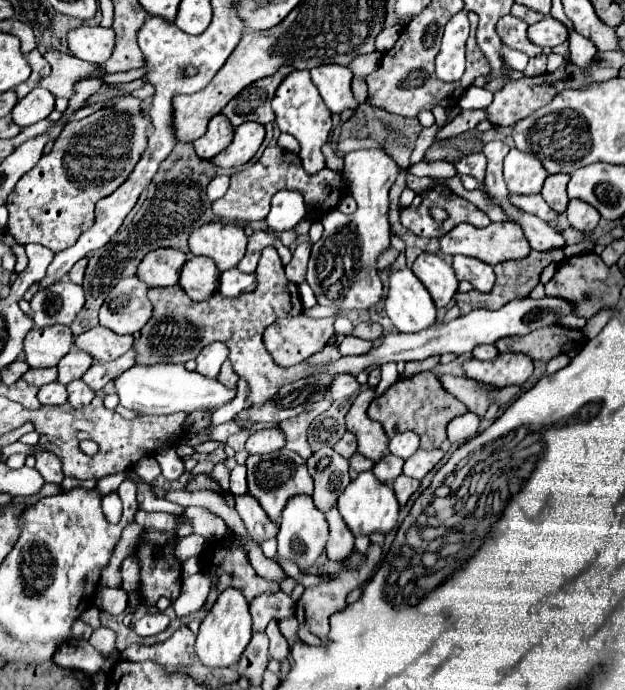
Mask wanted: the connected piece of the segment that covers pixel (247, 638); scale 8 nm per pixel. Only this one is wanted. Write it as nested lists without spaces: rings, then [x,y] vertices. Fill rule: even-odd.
[[[227,588],[213,608],[207,612],[205,620],[201,622],[197,642],[195,642],[195,654],[207,668],[227,668],[235,666],[251,642],[251,614],[249,614],[249,602],[241,594],[241,590]]]

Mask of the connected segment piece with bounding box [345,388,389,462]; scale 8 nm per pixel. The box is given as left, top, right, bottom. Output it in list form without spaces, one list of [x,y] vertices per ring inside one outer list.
[[[363,388],[355,398],[345,422],[347,430],[357,438],[357,452],[365,458],[379,462],[389,454],[389,438],[379,422],[373,422],[367,416],[367,406],[373,400],[373,388]]]

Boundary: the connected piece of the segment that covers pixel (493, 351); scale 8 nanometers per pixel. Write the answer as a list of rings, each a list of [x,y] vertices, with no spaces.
[[[479,346],[473,350],[473,356],[477,360],[495,360],[495,356],[499,356],[499,350],[495,346]]]

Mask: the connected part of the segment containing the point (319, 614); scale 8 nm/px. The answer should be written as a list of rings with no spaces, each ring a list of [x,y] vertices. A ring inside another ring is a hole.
[[[333,580],[325,586],[305,588],[299,606],[305,610],[305,622],[313,634],[323,642],[329,640],[329,616],[347,606],[349,588],[341,586],[339,580]]]

